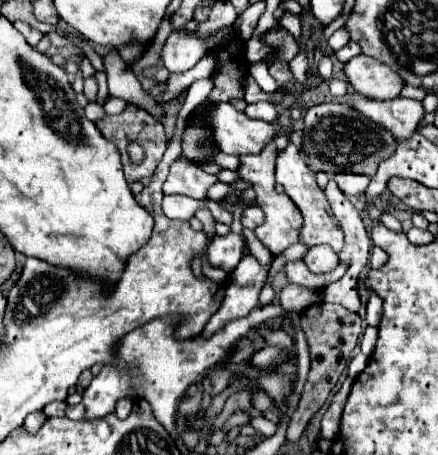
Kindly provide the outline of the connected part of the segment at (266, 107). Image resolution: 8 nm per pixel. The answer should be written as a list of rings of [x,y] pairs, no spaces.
[[[255,102],[255,104],[247,104],[245,114],[247,114],[249,118],[267,120],[267,122],[273,122],[273,120],[277,118],[275,104],[271,104],[271,102]]]

